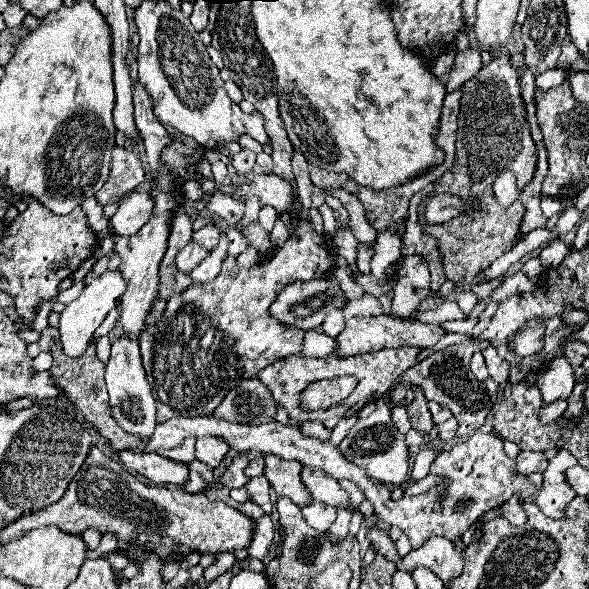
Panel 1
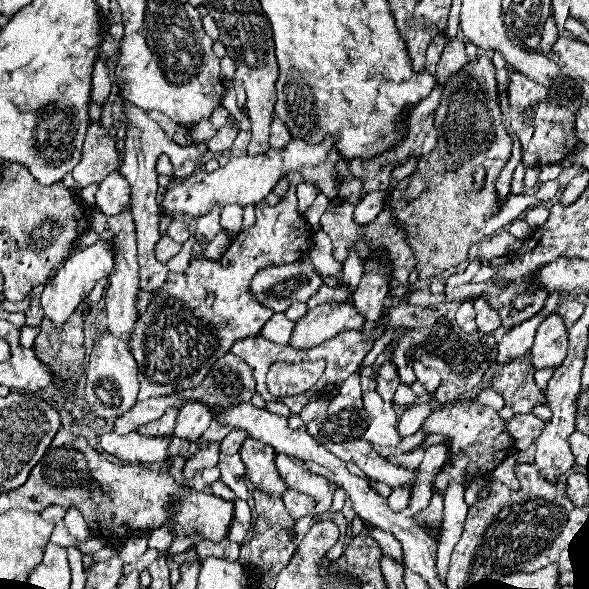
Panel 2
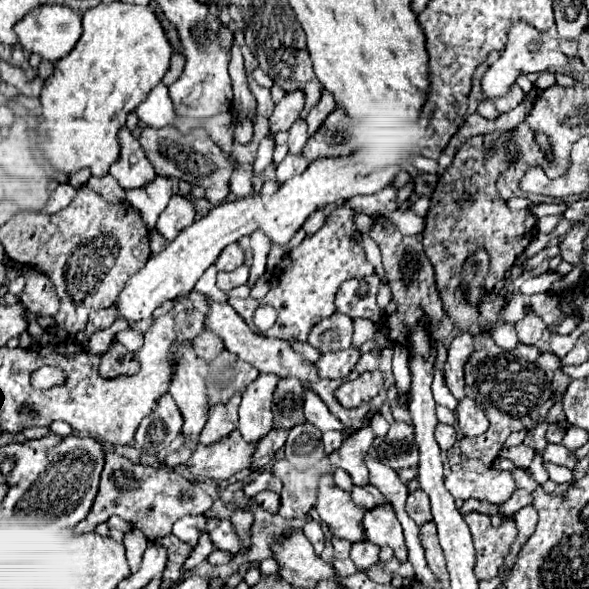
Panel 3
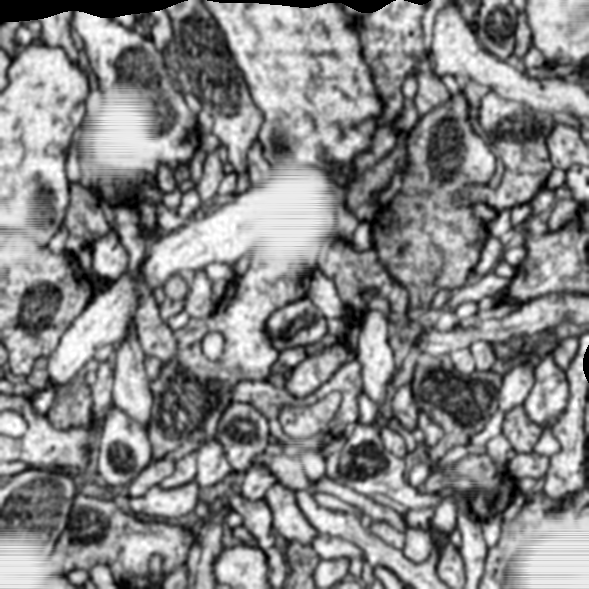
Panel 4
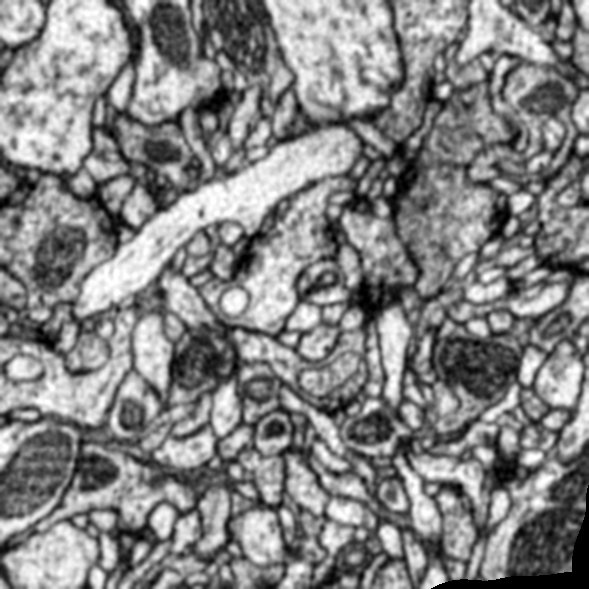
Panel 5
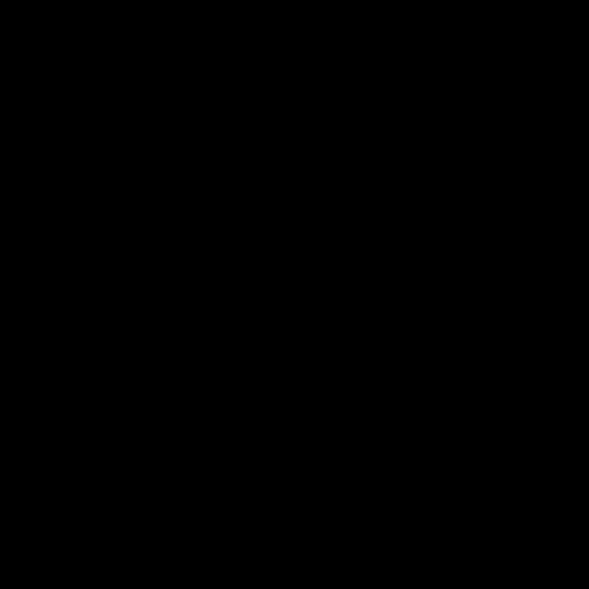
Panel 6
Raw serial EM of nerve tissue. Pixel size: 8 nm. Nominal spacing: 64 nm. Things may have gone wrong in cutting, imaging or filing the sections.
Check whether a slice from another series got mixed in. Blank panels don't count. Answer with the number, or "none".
none

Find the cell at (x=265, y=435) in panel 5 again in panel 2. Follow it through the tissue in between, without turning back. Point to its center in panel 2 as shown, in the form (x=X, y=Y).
(x=232, y=444)

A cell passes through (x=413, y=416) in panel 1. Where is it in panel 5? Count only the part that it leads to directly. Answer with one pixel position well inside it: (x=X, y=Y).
(x=421, y=366)

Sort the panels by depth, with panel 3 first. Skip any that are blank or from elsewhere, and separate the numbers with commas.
3, 5, 4, 2, 1

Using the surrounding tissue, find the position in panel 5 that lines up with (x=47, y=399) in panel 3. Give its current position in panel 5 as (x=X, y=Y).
(x=18, y=388)

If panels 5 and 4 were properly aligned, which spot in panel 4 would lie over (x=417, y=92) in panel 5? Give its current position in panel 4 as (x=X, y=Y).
(x=387, y=125)

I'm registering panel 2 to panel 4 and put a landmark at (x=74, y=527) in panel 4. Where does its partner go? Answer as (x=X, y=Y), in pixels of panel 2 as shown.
(x=51, y=457)

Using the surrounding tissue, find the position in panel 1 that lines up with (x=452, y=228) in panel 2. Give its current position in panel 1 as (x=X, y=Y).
(x=478, y=242)

